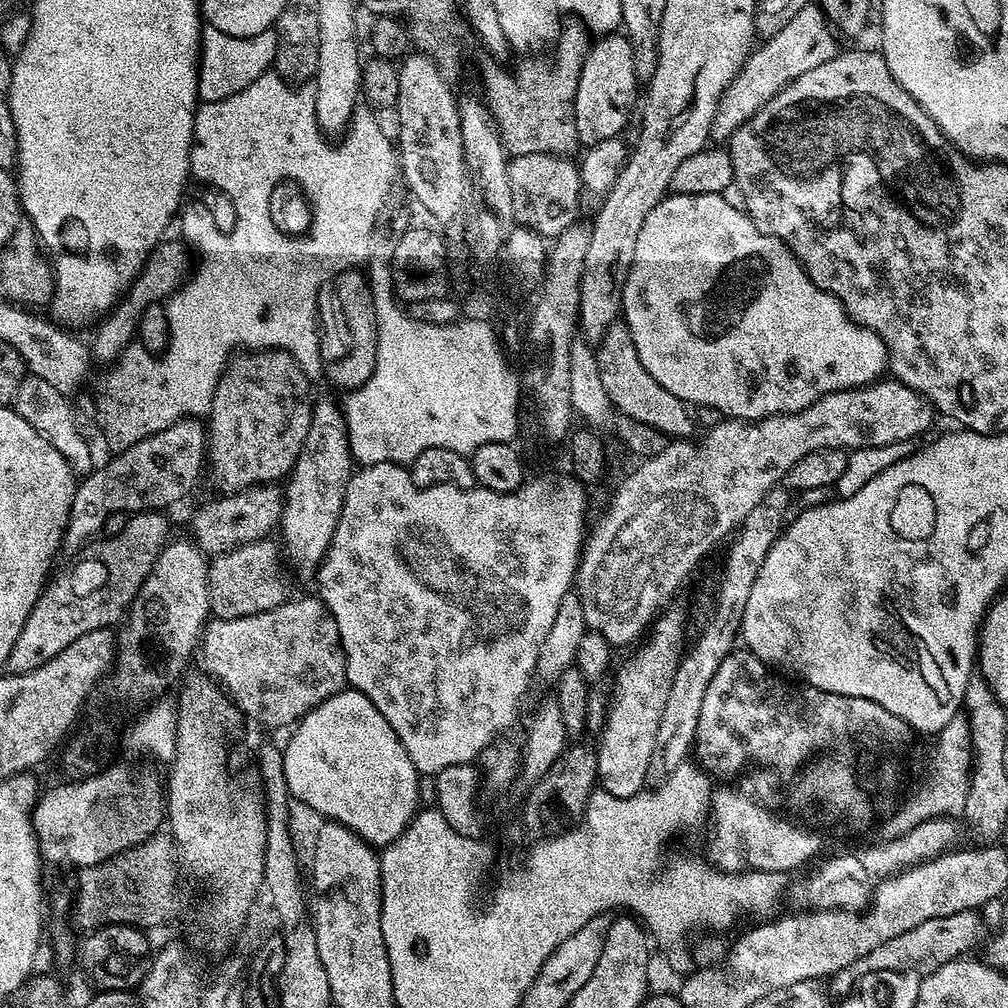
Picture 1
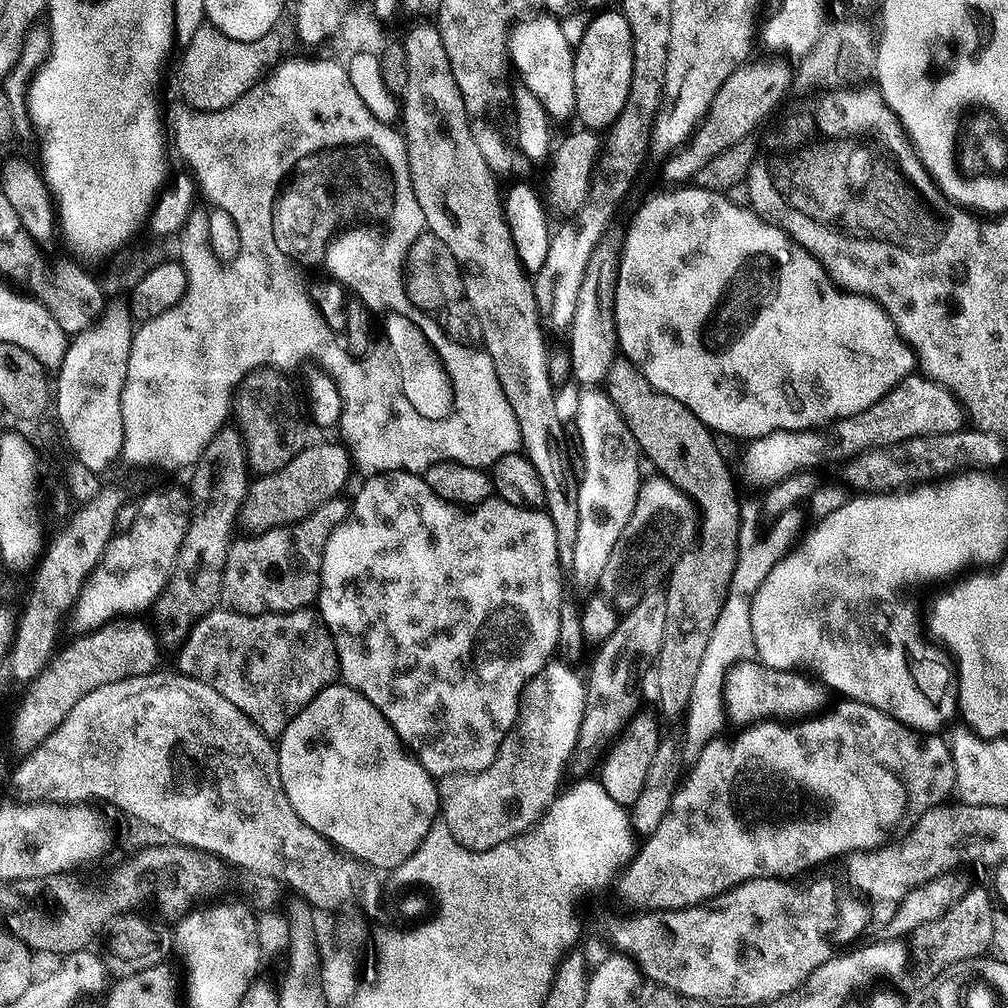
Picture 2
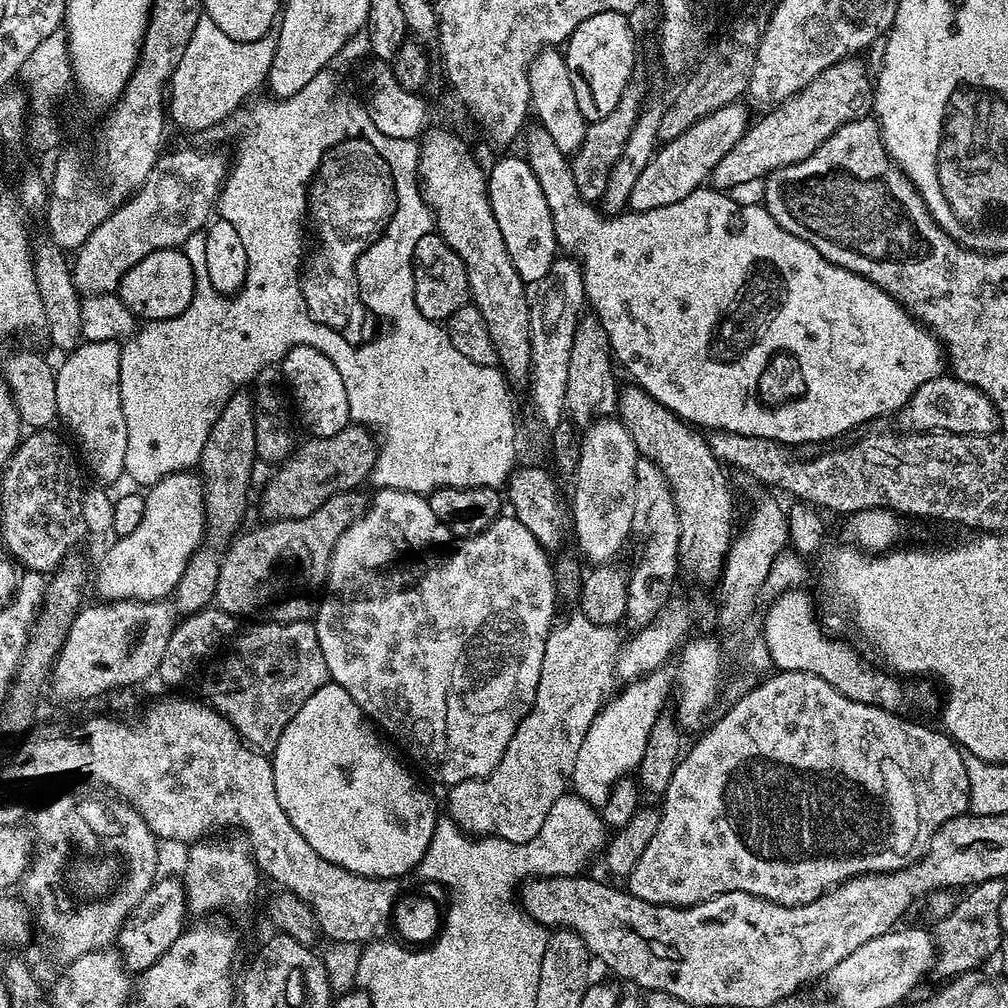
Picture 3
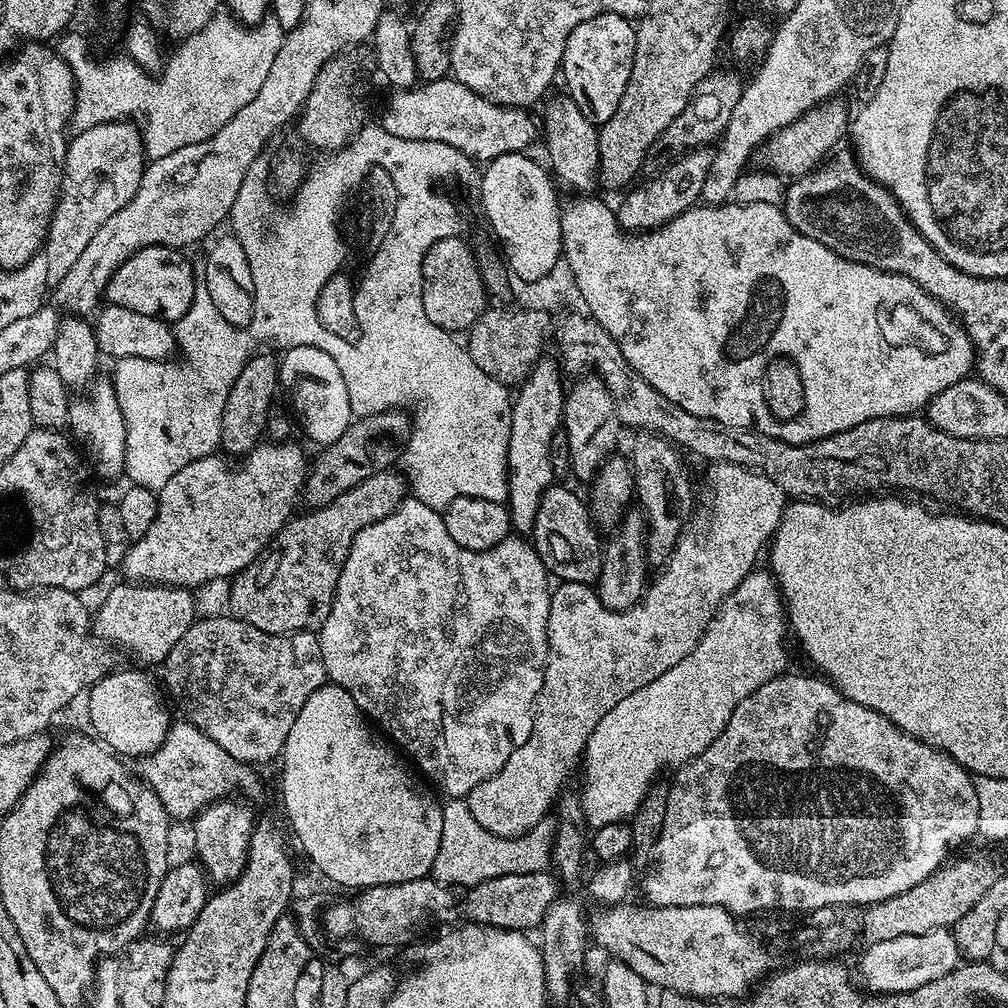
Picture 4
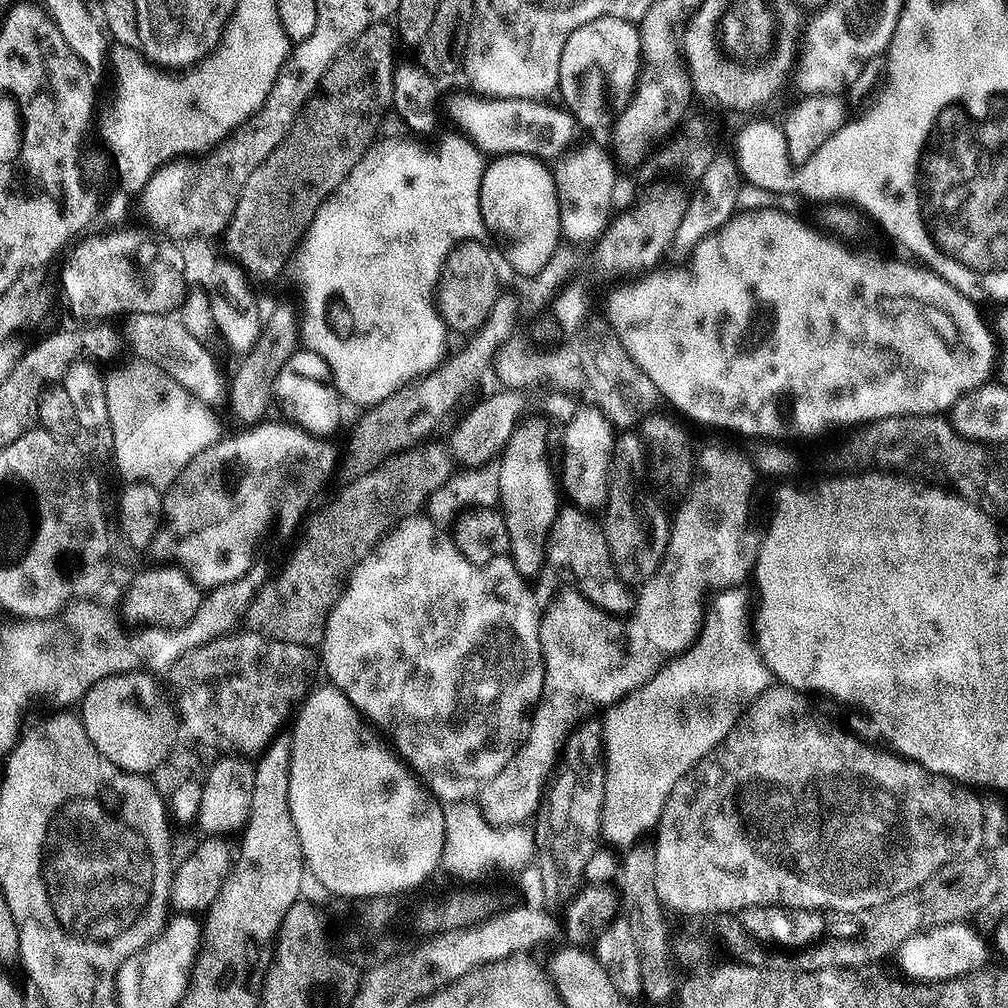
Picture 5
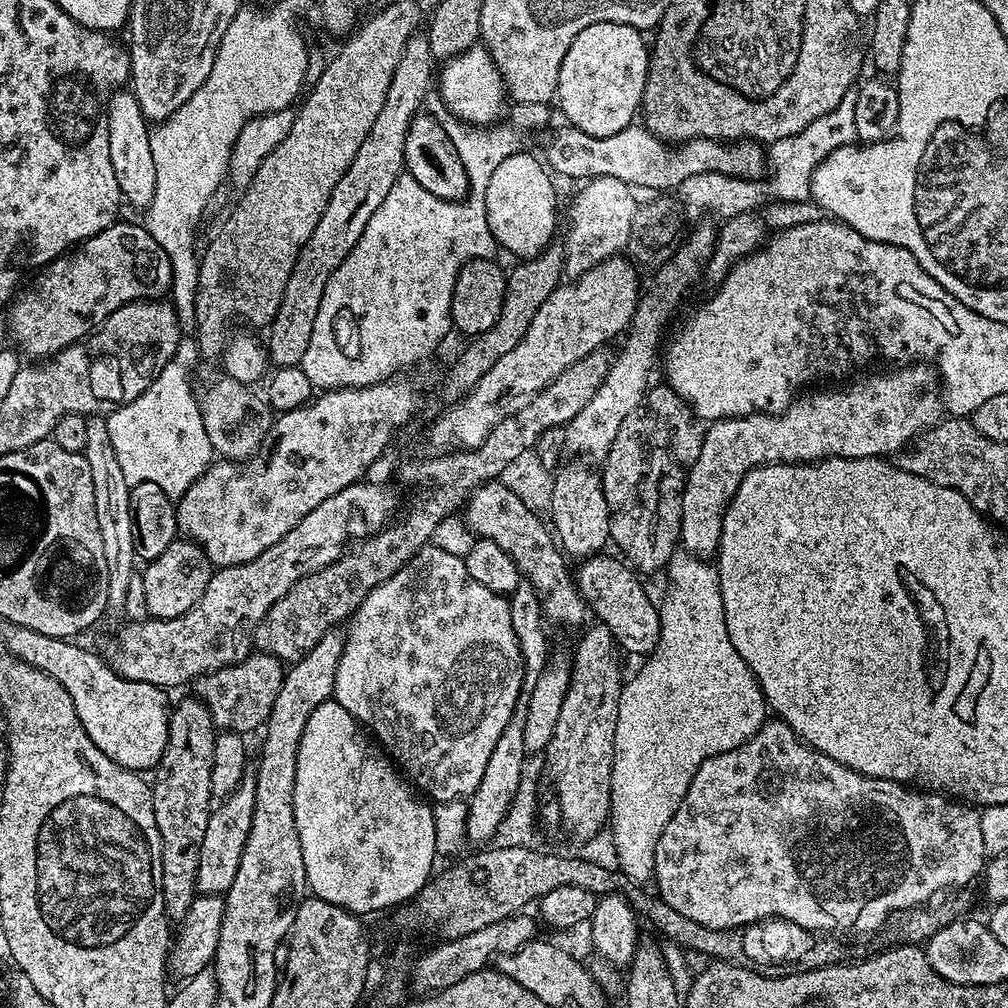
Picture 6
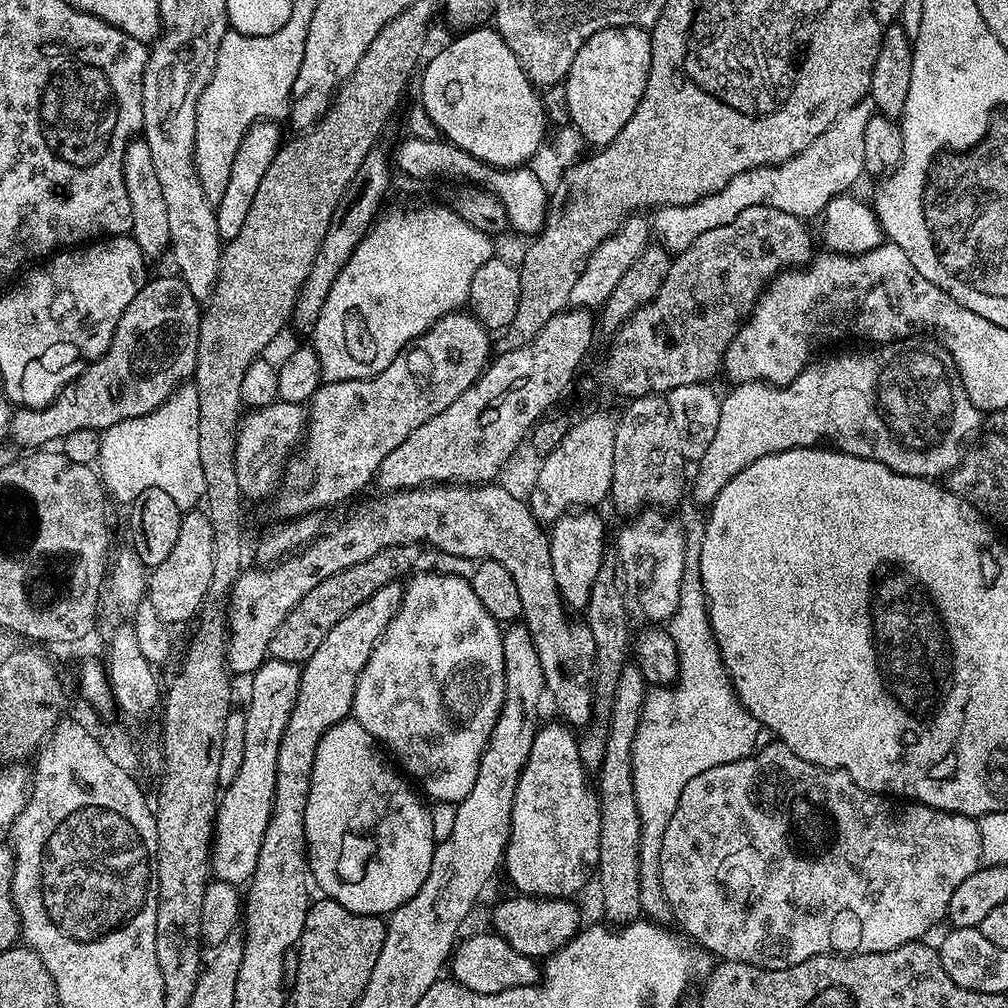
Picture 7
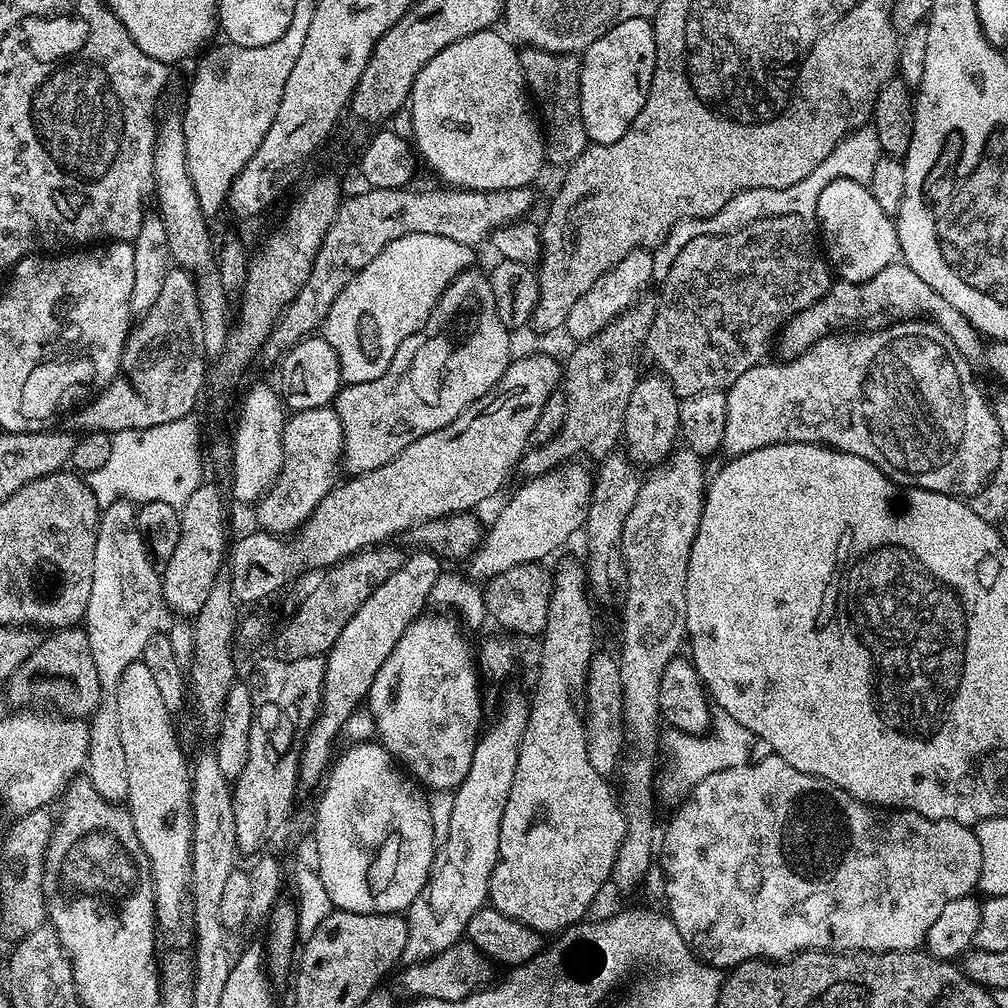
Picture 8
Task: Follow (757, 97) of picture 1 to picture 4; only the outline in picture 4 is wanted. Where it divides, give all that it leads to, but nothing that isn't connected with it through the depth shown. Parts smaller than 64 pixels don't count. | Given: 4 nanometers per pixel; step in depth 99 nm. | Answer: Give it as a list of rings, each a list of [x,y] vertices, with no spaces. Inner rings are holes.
[[[708,146],[677,155],[667,167],[647,181],[645,188],[633,187],[627,193],[629,196],[621,202],[620,208],[615,209],[620,227],[634,233],[646,232],[660,228],[678,214],[693,207],[700,200],[702,182],[706,182],[706,174],[710,170],[713,157],[713,149]]]

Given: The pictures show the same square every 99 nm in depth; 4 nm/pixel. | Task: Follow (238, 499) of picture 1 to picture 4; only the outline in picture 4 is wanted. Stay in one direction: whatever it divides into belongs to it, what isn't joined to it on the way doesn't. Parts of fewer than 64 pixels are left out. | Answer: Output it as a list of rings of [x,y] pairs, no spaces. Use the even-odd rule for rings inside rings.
[[[404,410],[391,412],[379,412],[373,416],[362,416],[353,419],[351,426],[334,442],[323,445],[320,452],[311,461],[308,478],[302,489],[303,495],[308,495],[309,509],[321,508],[338,494],[346,494],[354,486],[366,482],[379,472],[387,472],[399,461],[404,445],[408,442],[408,436],[412,432],[412,421],[409,413]]]

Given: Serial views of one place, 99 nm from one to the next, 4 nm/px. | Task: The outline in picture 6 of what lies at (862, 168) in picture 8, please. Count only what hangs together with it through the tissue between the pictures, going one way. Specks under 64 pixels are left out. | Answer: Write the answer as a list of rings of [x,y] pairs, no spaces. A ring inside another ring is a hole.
[[[851,87],[846,90],[846,94],[842,96],[842,101],[838,102],[838,106],[828,114],[820,115],[811,123],[806,126],[805,130],[800,131],[798,134],[790,135],[788,138],[778,139],[773,141],[766,152],[766,160],[768,163],[768,170],[772,172],[772,176],[768,180],[765,178],[753,178],[743,176],[724,175],[722,173],[700,173],[690,176],[687,180],[680,185],[678,192],[680,197],[680,204],[688,219],[696,218],[699,214],[706,211],[714,212],[720,215],[720,218],[728,219],[732,216],[737,216],[740,213],[757,211],[763,207],[765,203],[771,200],[782,201],[804,201],[811,197],[812,192],[812,178],[813,172],[817,167],[830,155],[834,150],[840,149],[844,145],[853,143],[856,137],[856,123],[854,117],[854,110],[856,100],[858,100],[858,88]]]

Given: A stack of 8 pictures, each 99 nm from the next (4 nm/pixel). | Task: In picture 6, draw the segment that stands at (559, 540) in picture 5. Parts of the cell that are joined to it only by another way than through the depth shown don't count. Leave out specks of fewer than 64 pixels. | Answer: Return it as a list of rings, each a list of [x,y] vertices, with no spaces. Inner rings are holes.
[[[597,554],[581,559],[580,569],[575,569],[574,583],[580,589],[584,603],[596,615],[599,623],[606,625],[614,634],[617,645],[625,653],[639,658],[652,655],[660,637],[660,610],[648,597],[646,589],[640,585],[641,577],[623,559],[615,555]],[[616,559],[616,560],[615,560]],[[636,576],[637,577],[636,577]],[[628,651],[628,652],[627,652]]]

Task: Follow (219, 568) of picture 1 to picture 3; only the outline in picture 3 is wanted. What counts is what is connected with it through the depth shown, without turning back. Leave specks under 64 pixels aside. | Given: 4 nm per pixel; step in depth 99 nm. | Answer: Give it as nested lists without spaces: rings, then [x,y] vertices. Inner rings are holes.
[[[360,490],[339,492],[306,518],[264,522],[253,532],[241,531],[227,545],[228,553],[223,553],[216,579],[215,607],[256,622],[311,621],[328,582],[330,558],[338,538],[370,507],[369,497],[362,493]]]

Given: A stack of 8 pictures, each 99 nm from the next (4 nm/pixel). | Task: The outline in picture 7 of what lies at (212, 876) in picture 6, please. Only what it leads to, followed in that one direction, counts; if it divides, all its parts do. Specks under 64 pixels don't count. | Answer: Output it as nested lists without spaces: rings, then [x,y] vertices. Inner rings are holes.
[[[269,658],[251,673],[252,697],[248,700],[248,708],[243,709],[246,718],[246,755],[242,758],[242,767],[234,782],[227,784],[219,797],[210,843],[211,875],[227,884],[247,885],[258,864],[258,850],[262,850],[262,838],[272,817],[278,746],[298,698],[300,670],[299,664]]]

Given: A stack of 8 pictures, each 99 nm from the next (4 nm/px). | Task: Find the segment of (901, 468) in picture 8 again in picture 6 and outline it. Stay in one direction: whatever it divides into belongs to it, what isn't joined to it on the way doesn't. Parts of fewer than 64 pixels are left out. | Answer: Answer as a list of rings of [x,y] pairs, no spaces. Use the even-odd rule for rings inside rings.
[[[908,362],[903,366],[889,368],[892,368],[889,372],[876,372],[865,380],[854,381],[845,392],[812,392],[809,396],[801,395],[779,414],[757,412],[750,416],[734,416],[731,420],[711,421],[699,441],[700,453],[697,454],[692,469],[689,467],[684,477],[680,527],[683,547],[700,558],[711,557],[719,549],[722,518],[726,514],[728,503],[738,490],[742,478],[746,478],[750,470],[759,468],[762,464],[787,464],[793,458],[807,458],[815,462],[826,460],[829,456],[892,458],[892,455],[895,457],[903,453],[921,434],[939,424],[946,407],[942,399],[942,384],[935,367],[924,362]]]

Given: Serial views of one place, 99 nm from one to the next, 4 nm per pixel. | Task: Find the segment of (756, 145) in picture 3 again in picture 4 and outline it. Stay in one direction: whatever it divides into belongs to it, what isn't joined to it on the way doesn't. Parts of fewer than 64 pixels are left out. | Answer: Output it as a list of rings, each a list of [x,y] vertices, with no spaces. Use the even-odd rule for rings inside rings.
[[[829,98],[805,112],[799,120],[792,124],[779,128],[772,133],[762,145],[764,156],[768,159],[767,171],[776,173],[781,178],[795,178],[806,176],[816,171],[829,159],[832,147],[839,142],[843,136],[847,137],[850,132],[850,112],[840,101],[840,98]]]

